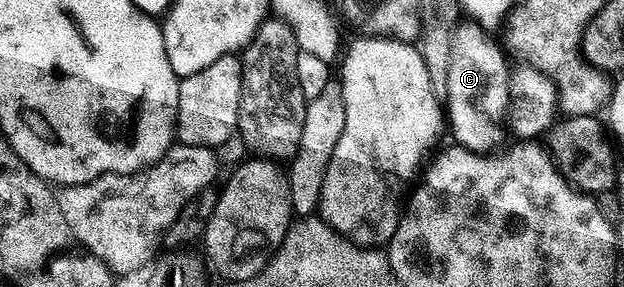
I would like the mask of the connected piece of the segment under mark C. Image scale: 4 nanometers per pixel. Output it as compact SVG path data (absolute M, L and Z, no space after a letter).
M465 20L457 24L449 46L447 86L443 95L447 124L454 141L477 153L492 153L501 146L509 106L511 66L507 64L502 45L488 36L488 31L476 21Z

